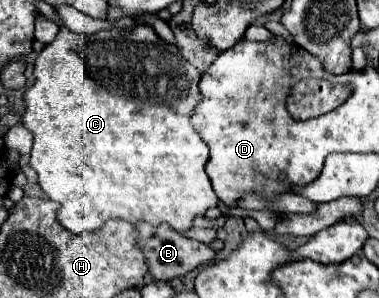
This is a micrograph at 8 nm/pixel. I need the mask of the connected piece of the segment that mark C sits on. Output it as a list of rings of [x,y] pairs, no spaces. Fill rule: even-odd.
[[[61,26],[57,38],[51,44],[47,44],[43,48],[43,52],[37,56],[35,84],[25,92],[25,112],[23,112],[21,124],[33,134],[33,152],[31,152],[29,167],[31,166],[30,168],[35,170],[33,179],[29,178],[24,189],[27,196],[45,198],[43,194],[45,192],[53,202],[57,202],[57,210],[59,209],[57,218],[63,224],[63,228],[71,230],[73,236],[85,234],[85,232],[95,232],[111,218],[129,220],[129,224],[139,224],[139,222],[169,224],[173,230],[191,228],[195,216],[203,216],[209,208],[217,206],[217,202],[219,202],[217,194],[211,188],[209,176],[205,174],[205,162],[207,162],[207,156],[209,156],[209,148],[201,142],[199,134],[191,126],[191,114],[193,114],[195,106],[201,102],[199,80],[201,80],[201,72],[197,68],[193,68],[173,44],[163,42],[153,32],[151,26],[135,26],[131,30],[121,30],[121,32],[119,30],[107,30],[107,32],[87,34],[87,36],[81,36],[81,34],[71,32],[71,30]]]

